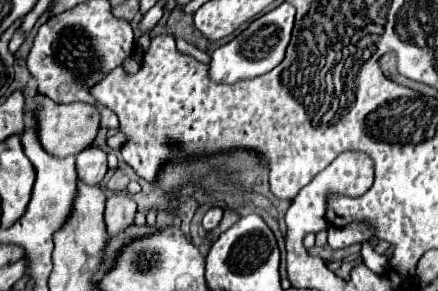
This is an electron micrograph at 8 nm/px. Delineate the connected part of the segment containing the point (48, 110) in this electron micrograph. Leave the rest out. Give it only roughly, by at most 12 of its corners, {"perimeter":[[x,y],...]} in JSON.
{"perimeter":[[34,99],[38,137],[54,157],[78,155],[100,129],[88,103]]}

